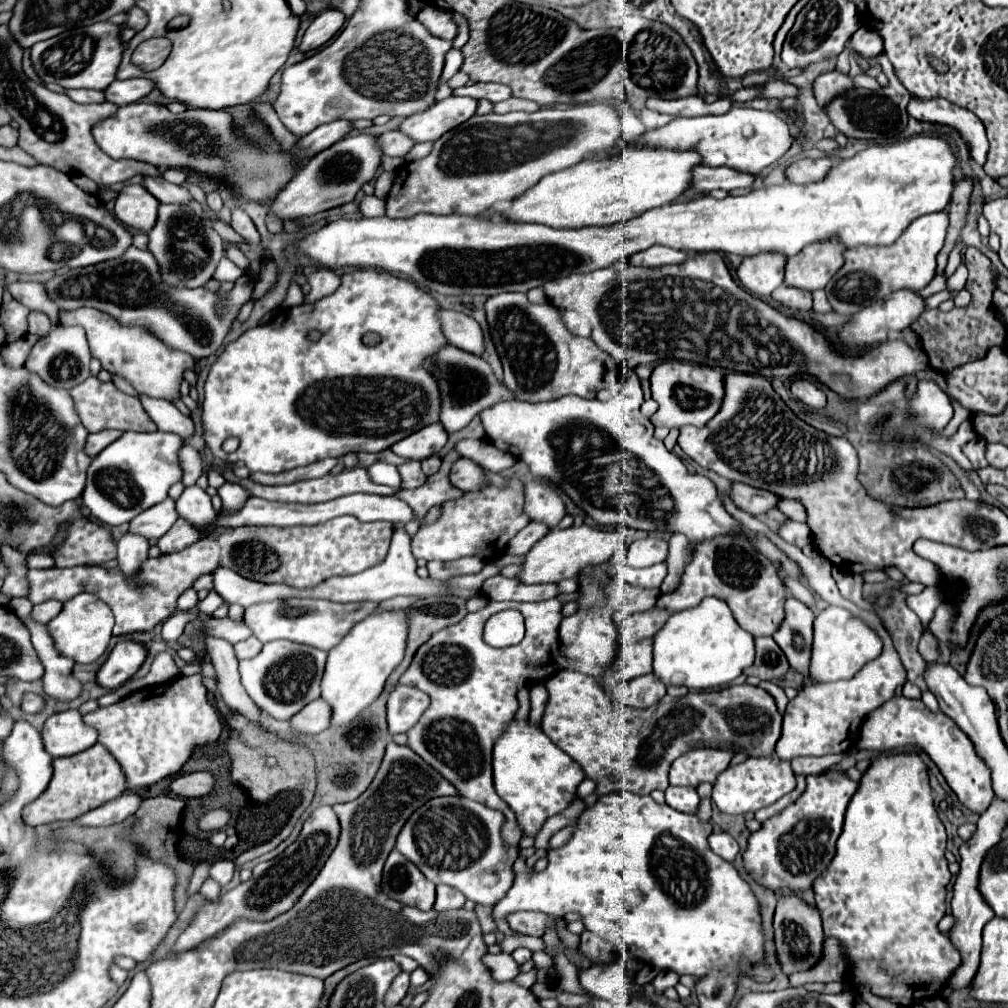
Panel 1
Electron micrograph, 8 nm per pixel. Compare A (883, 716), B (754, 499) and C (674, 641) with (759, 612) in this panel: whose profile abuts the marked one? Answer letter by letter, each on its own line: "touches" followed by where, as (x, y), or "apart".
A: apart
B: apart
C: touches (728, 607)

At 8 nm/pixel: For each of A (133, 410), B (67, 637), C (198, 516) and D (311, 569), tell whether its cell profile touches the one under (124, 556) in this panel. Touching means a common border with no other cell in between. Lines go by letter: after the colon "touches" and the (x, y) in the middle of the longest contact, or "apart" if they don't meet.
A: apart
B: apart
C: apart
D: touches (135, 575)

